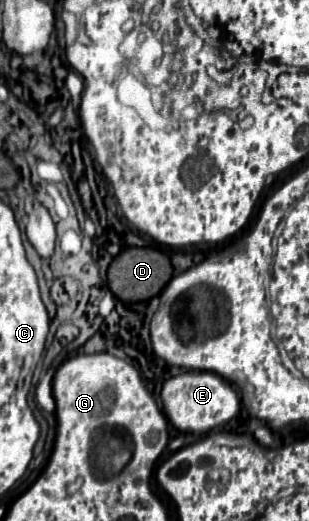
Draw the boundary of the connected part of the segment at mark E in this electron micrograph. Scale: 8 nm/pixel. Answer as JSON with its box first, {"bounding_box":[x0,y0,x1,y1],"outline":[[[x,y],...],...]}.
{"bounding_box":[161,370,243,434],"outline":[[[187,370],[179,376],[169,378],[161,390],[161,402],[169,422],[183,434],[209,432],[215,426],[233,420],[243,408],[243,402],[233,384],[223,376],[207,370]]]}

